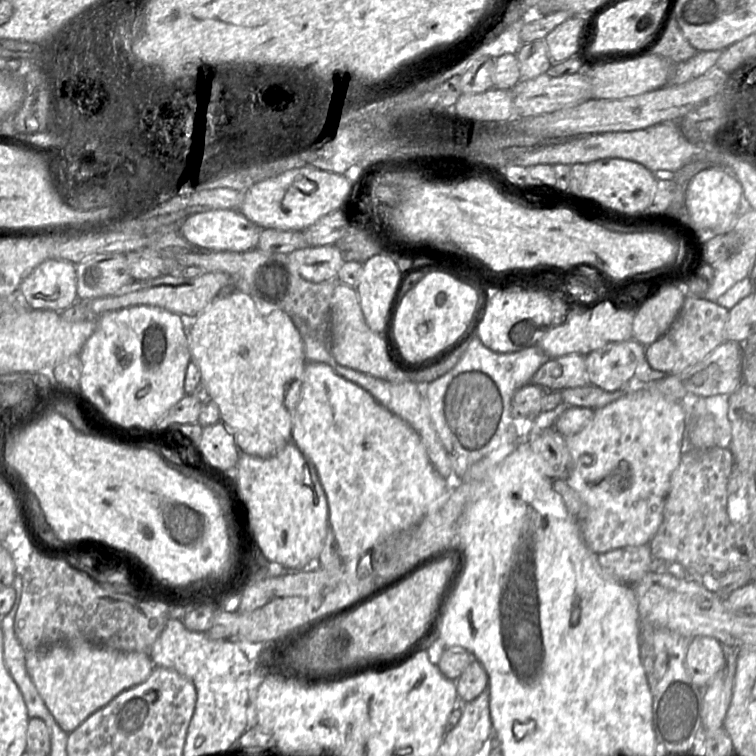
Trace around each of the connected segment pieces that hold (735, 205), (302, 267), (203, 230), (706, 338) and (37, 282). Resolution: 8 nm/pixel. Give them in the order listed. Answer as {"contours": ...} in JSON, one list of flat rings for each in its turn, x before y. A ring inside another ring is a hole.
{"contours":[[[722,168,700,171,690,182,686,192,686,207,691,222,712,230,734,230,740,217,742,186]],[[335,245,298,249,288,254,288,257,300,276,313,283,334,280,344,264]],[[212,210,187,217,179,230,189,243,216,251,245,252,255,249,263,228,247,219,239,210]],[[686,293,682,309,667,332,657,341,646,346,646,360,653,369,669,375,679,374,694,366,725,341,728,315,729,310,721,307,717,302]],[[47,259,22,280,18,290,29,308,62,312,78,300,76,265]]]}

